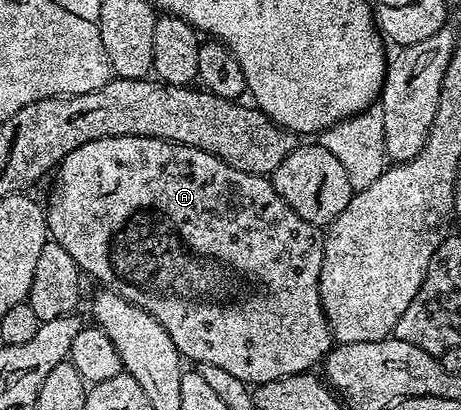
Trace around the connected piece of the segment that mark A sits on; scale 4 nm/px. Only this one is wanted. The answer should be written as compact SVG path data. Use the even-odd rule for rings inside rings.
M120 135L119 137L103 137L95 141L87 141L87 145L79 145L71 153L67 153L56 168L57 188L47 202L47 222L52 242L63 245L67 253L77 262L86 276L101 282L102 288L115 292L119 297L131 301L136 307L142 307L148 315L155 317L163 329L167 329L167 337L175 341L177 351L190 364L219 365L226 373L239 377L246 385L256 385L282 379L288 375L304 375L312 372L313 367L322 362L329 350L335 345L329 323L325 320L325 310L321 308L321 290L319 289L319 273L323 265L322 232L313 227L295 209L291 209L277 195L272 182L266 176L245 173L239 169L231 169L227 161L207 153L203 149L188 147L182 143L169 143L166 139L152 139L138 135Z

